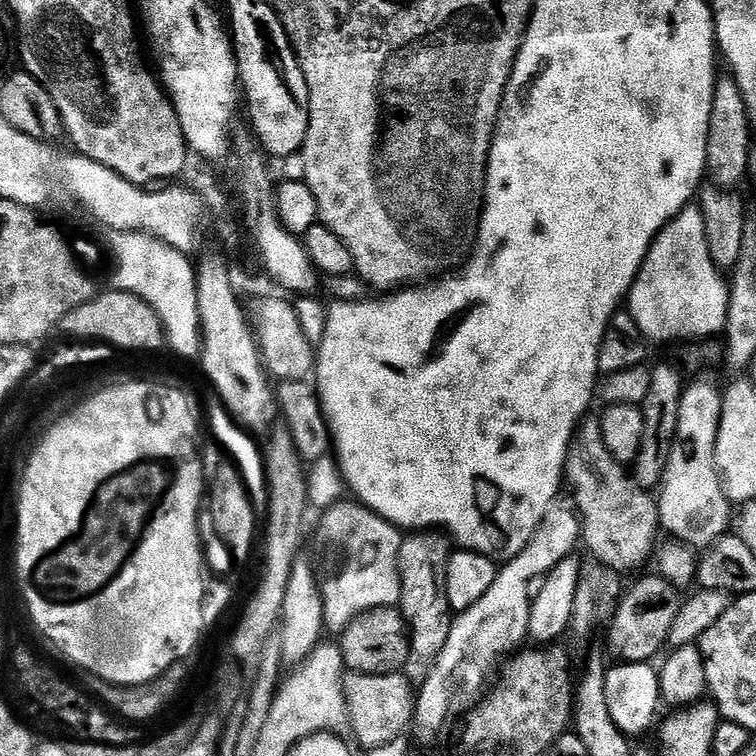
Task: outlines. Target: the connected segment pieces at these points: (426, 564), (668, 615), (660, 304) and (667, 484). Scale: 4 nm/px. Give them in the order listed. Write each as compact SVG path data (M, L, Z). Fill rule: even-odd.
M412 530L400 541L398 570L400 571L399 609L408 624L409 654L403 673L413 686L419 686L430 678L446 638L450 638L454 613L448 605L444 568L454 551L453 541L447 532L439 530Z
M659 574L642 577L621 600L619 597L618 603L611 613L610 621L612 620L612 625L608 628L607 651L612 656L613 654L616 655L617 657L615 659L617 661L626 664L643 664L645 662L655 661L654 658L663 650L664 643L669 643L671 627L674 626L675 616L680 610L681 603L682 596L678 589L670 582L664 580Z
M699 207L683 208L652 241L650 250L640 267L636 281L626 297L626 310L634 318L645 341L668 344L671 340L700 342L723 333L728 323L728 293L730 284L720 276L716 263L710 258L710 246L706 242L706 226Z
M700 376L684 389L678 406L678 426L676 437L670 450L664 479L658 488L658 507L660 509L660 526L669 537L683 541L695 550L707 550L714 541L729 531L728 523L733 523L734 508L729 503L720 475L715 466L715 440L719 430L720 415L723 408L721 389L716 389L706 377Z

